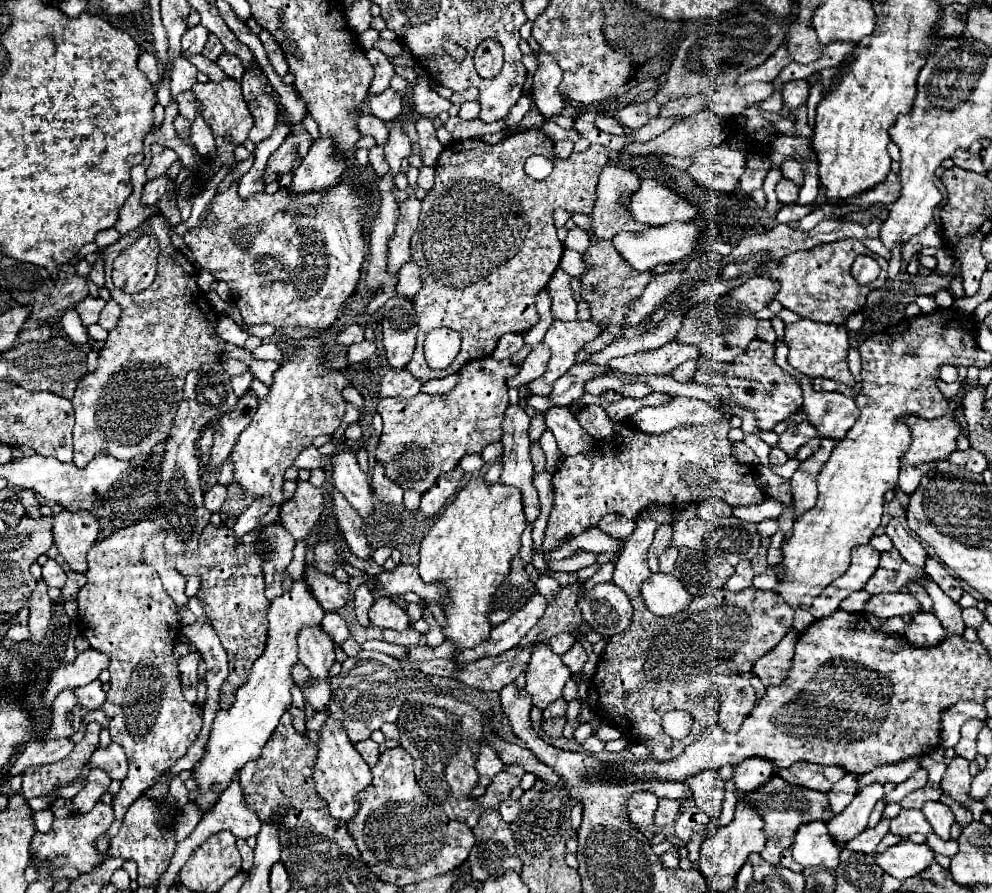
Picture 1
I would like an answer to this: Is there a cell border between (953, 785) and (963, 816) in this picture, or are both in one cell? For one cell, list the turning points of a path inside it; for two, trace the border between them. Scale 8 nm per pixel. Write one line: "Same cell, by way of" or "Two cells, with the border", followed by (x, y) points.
Two cells, with the border (942, 794), (948, 796), (951, 800), (957, 801), (957, 804), (964, 804), (965, 806), (967, 806), (968, 811), (970, 811), (970, 813), (972, 814)

